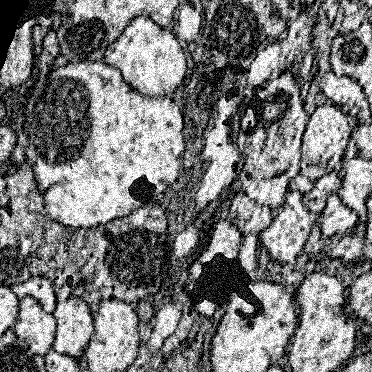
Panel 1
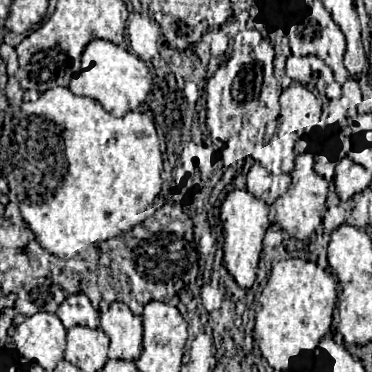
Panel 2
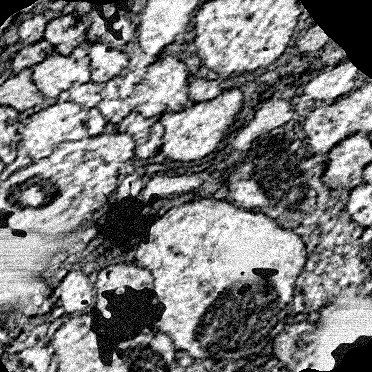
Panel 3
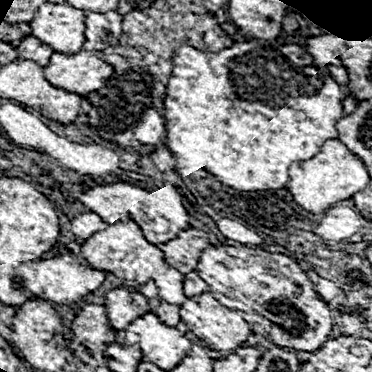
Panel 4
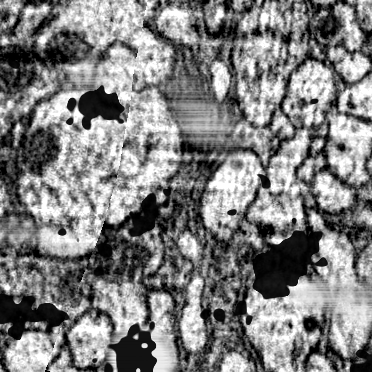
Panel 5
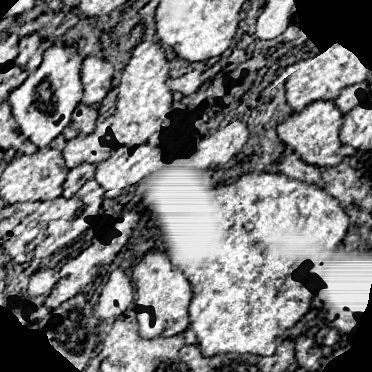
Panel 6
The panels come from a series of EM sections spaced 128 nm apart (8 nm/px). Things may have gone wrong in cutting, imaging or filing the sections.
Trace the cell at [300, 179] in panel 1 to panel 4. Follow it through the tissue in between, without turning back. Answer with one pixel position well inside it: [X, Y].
[192, 285]

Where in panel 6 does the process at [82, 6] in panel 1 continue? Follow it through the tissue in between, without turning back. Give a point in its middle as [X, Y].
[153, 369]

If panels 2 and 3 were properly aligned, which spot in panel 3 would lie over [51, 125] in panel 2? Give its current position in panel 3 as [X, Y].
[200, 325]

